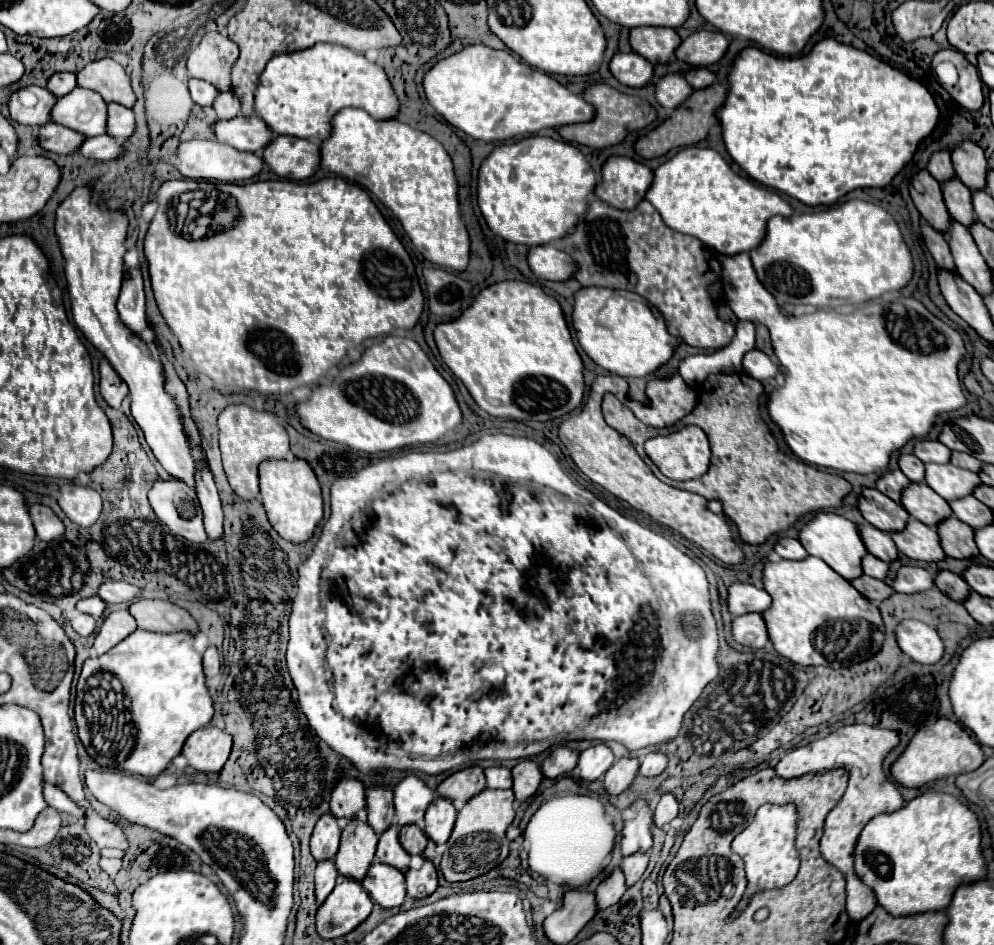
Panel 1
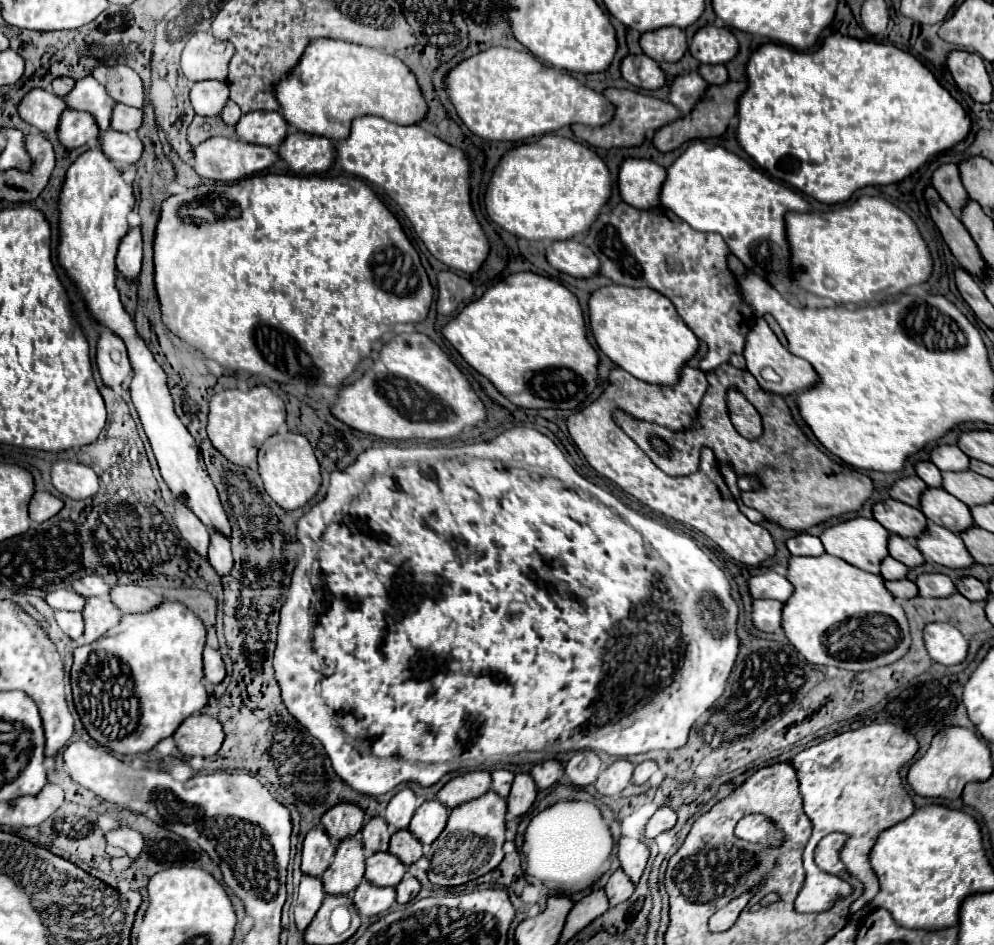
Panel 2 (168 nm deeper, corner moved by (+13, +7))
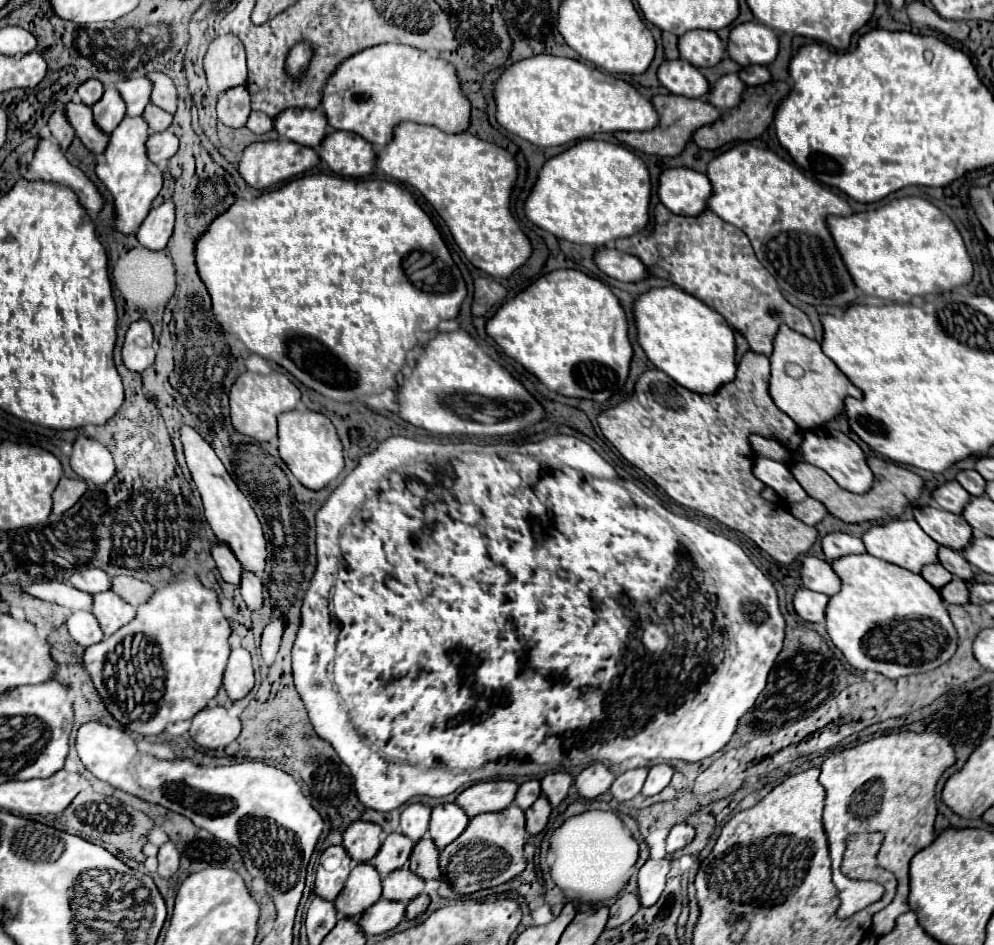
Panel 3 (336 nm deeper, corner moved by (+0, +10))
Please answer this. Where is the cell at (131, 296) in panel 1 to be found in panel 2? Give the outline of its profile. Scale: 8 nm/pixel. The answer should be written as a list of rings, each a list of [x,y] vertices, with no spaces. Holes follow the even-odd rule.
[[[134,227],[126,233],[118,247],[116,255],[116,271],[124,281],[134,281],[140,273],[142,265],[142,235],[140,227]]]

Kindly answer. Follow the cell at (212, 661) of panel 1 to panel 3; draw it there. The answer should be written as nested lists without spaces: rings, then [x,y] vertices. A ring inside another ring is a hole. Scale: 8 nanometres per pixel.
[[[235,648],[229,656],[223,686],[231,700],[245,698],[255,686],[255,672],[251,664],[251,654],[245,648]]]

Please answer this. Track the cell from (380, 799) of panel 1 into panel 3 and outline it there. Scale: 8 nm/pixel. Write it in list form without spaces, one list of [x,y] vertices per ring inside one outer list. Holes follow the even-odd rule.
[[[389,834],[379,850],[379,854],[375,856],[375,860],[371,860],[373,868],[381,874],[381,878],[385,878],[387,874],[403,868],[403,866],[409,866],[409,856],[411,856],[411,850],[413,850],[413,842],[403,836],[403,834]]]

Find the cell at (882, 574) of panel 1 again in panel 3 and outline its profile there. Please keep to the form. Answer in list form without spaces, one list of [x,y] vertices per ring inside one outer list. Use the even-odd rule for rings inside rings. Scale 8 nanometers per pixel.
[[[931,564],[931,566],[925,566],[923,568],[923,578],[933,584],[935,588],[943,588],[947,582],[953,580],[953,574],[949,570],[945,570],[941,564]]]

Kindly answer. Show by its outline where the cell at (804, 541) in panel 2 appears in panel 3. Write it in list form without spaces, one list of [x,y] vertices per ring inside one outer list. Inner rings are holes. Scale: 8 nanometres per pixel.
[[[833,532],[821,538],[823,542],[823,552],[827,556],[827,560],[837,560],[841,556],[847,554],[863,554],[867,552],[867,548],[863,546],[863,540],[845,532]]]

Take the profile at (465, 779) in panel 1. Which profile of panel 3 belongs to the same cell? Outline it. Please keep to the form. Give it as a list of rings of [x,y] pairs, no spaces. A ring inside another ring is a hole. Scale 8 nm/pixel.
[[[511,780],[479,782],[469,786],[457,796],[457,804],[465,810],[469,818],[485,812],[505,810],[515,800],[515,790],[519,786]]]

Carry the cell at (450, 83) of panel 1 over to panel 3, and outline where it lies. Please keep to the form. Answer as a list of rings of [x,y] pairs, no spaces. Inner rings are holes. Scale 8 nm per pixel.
[[[539,54],[527,60],[513,64],[511,68],[503,70],[501,80],[495,86],[495,100],[497,100],[497,120],[499,124],[529,140],[535,146],[565,146],[569,142],[585,140],[593,134],[613,134],[613,132],[643,132],[653,130],[659,124],[659,114],[653,108],[653,102],[645,98],[635,86],[627,84],[621,78],[615,78],[595,66],[589,66],[579,60],[559,58],[551,54]]]

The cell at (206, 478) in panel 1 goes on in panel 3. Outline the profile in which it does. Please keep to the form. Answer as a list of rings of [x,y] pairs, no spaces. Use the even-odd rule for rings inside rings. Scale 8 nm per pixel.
[[[243,572],[239,590],[241,590],[241,596],[243,596],[243,600],[245,600],[245,604],[247,604],[247,608],[251,612],[257,612],[257,610],[263,608],[263,600],[265,600],[263,584],[261,584],[261,580],[255,574]]]

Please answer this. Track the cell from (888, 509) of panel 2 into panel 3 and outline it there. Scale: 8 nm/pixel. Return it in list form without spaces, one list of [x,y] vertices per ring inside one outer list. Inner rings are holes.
[[[927,506],[927,508],[915,508],[915,518],[919,526],[941,546],[963,550],[971,544],[973,528],[965,522],[963,516]]]

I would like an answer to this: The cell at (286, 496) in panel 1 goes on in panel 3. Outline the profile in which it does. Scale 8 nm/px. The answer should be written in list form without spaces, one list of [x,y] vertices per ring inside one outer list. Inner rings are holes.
[[[291,410],[279,414],[279,456],[289,466],[293,476],[311,490],[325,488],[341,474],[345,466],[343,444],[337,436],[335,426],[325,414],[313,410]]]

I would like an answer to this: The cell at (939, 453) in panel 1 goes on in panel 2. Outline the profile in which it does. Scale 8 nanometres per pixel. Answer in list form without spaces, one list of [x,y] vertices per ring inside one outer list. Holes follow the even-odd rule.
[[[936,445],[930,451],[930,461],[940,471],[964,471],[964,469],[968,469],[968,457],[956,445]]]

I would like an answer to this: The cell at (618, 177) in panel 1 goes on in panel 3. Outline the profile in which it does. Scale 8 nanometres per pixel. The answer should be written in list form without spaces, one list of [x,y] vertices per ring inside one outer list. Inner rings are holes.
[[[671,168],[661,174],[659,198],[673,212],[681,216],[697,216],[707,210],[707,198],[711,196],[711,182],[705,174]]]

